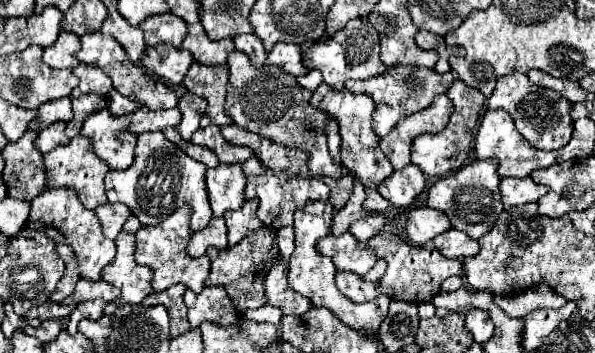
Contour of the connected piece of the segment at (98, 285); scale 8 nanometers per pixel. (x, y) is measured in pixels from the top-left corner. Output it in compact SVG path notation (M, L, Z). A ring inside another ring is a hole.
M80 279L72 293L72 301L80 303L80 301L88 301L88 299L98 299L98 297L104 301L114 301L118 295L120 295L120 291L102 279L100 281Z

